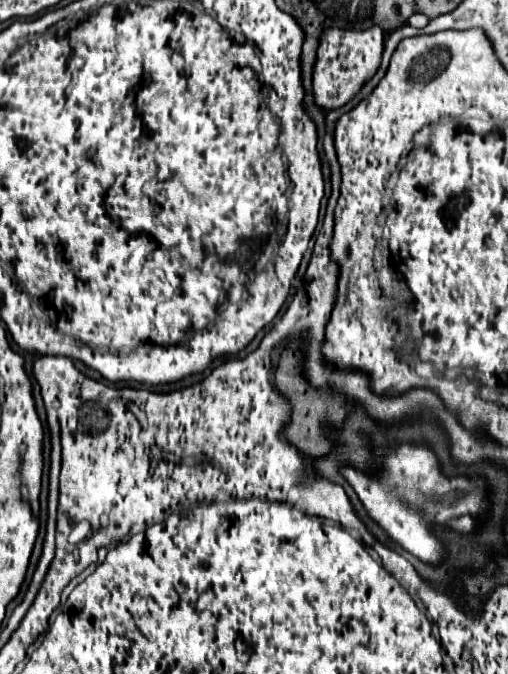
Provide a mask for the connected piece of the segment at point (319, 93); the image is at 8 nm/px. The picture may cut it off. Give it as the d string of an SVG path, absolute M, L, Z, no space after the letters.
M380 27L352 31L352 29L328 29L322 33L316 69L314 69L314 99L324 109L338 109L346 105L360 89L366 85L368 79L380 67L384 51L384 31Z

